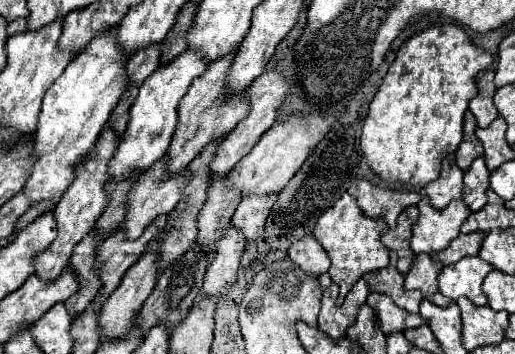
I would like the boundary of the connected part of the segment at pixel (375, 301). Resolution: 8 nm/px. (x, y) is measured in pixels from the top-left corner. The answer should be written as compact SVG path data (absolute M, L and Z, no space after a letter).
M372 292L368 296L368 306L376 312L376 320L378 326L384 334L392 334L392 332L404 332L408 328L418 328L422 324L426 324L426 320L420 314L412 314L406 312L402 308L398 308L392 298L388 298L386 294L376 294Z

